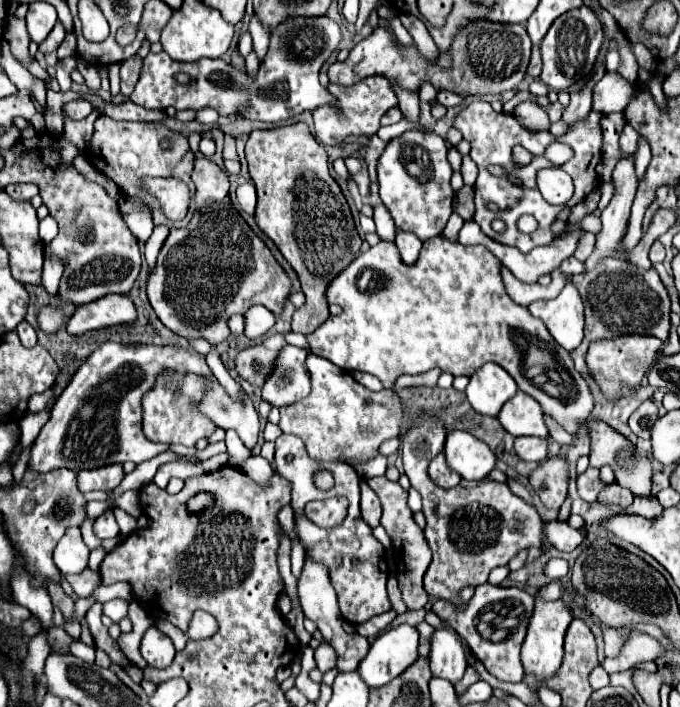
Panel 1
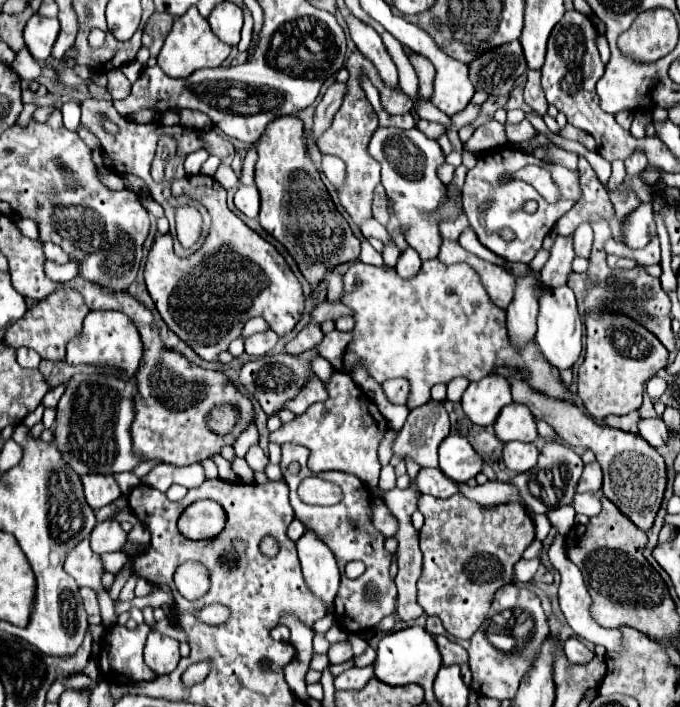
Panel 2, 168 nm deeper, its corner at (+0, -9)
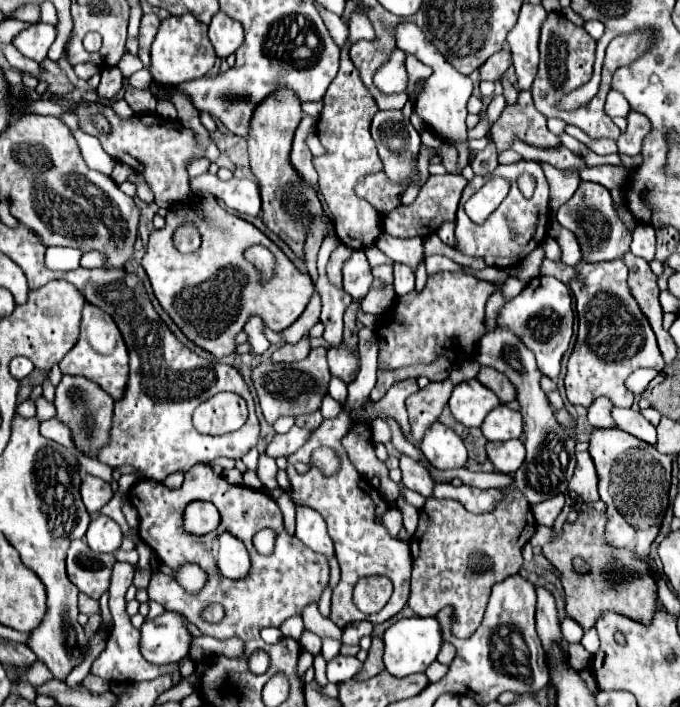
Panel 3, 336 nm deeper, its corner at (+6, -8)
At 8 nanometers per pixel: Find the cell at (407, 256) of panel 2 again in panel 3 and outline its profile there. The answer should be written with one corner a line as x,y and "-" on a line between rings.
395,263
395,293
401,297
401,295
407,295
415,289
415,273
409,271
409,267
405,265
399,265

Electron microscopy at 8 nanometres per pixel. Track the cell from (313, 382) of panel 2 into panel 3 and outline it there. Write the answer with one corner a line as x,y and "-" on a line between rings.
327,395
325,399
323,399
323,405
321,405
321,413
323,413
323,419
333,419
333,417
337,417
339,413
341,413
341,405
331,397
331,395

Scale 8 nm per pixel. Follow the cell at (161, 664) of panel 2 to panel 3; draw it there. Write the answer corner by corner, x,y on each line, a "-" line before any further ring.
165,611
155,619
145,619
141,627
141,655
155,665
177,663
189,653
191,639
185,615

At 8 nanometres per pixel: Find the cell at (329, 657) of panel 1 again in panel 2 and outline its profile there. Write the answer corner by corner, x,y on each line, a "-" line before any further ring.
337,642
337,644
331,644
327,656
329,656
329,662
331,664
341,664
341,662
351,660
353,658
353,652
351,652
351,648
345,642

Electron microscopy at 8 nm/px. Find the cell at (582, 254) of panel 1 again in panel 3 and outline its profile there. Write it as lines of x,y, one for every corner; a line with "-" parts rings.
553,223
549,227
549,235
557,239
557,243
561,247
561,261
565,265
577,265
581,261
581,249
579,249
579,243
577,243
577,239
571,231
567,231
561,225

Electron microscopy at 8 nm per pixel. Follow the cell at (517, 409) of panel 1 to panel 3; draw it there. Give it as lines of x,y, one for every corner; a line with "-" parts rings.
499,405
485,417
481,431
489,441
519,439
523,433
521,413
509,409
507,405

